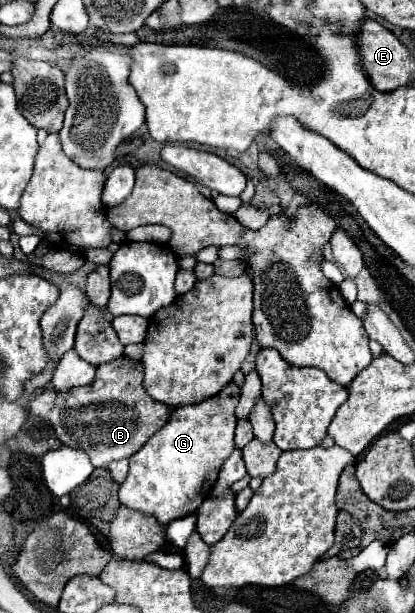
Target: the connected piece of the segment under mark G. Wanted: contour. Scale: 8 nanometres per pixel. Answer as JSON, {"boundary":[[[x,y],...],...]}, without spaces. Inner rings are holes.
{"boundary":[[[229,382],[219,394],[185,408],[177,408],[169,422],[155,432],[149,442],[129,458],[129,476],[121,484],[119,500],[123,506],[155,516],[161,524],[169,524],[179,516],[195,514],[201,502],[211,494],[217,474],[235,450],[235,406],[239,388]]]}

